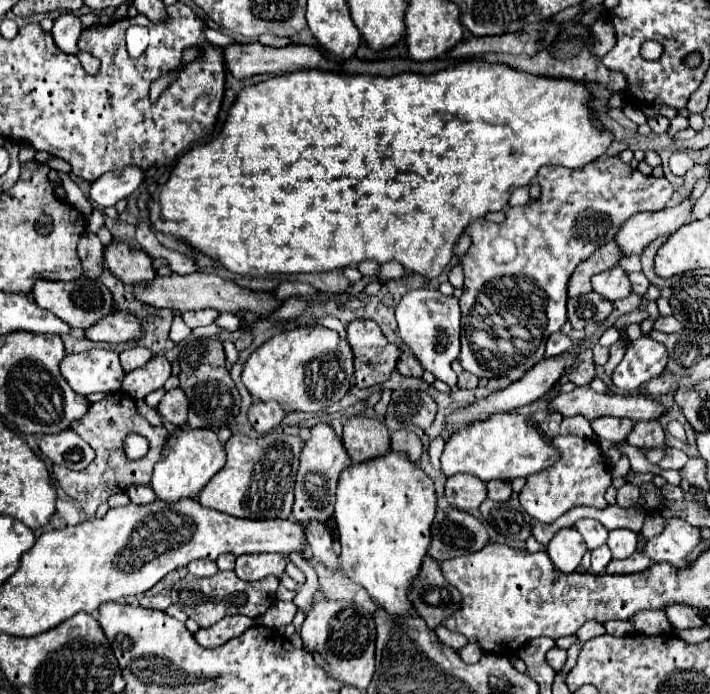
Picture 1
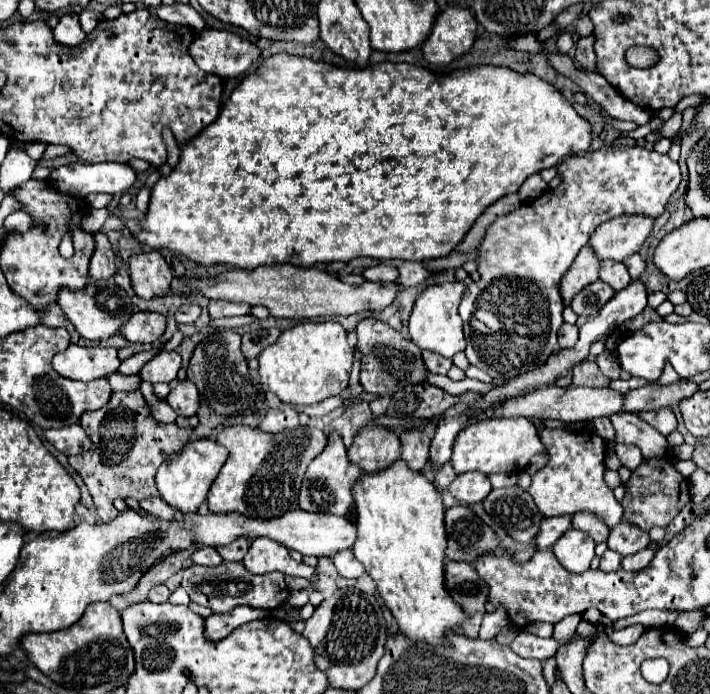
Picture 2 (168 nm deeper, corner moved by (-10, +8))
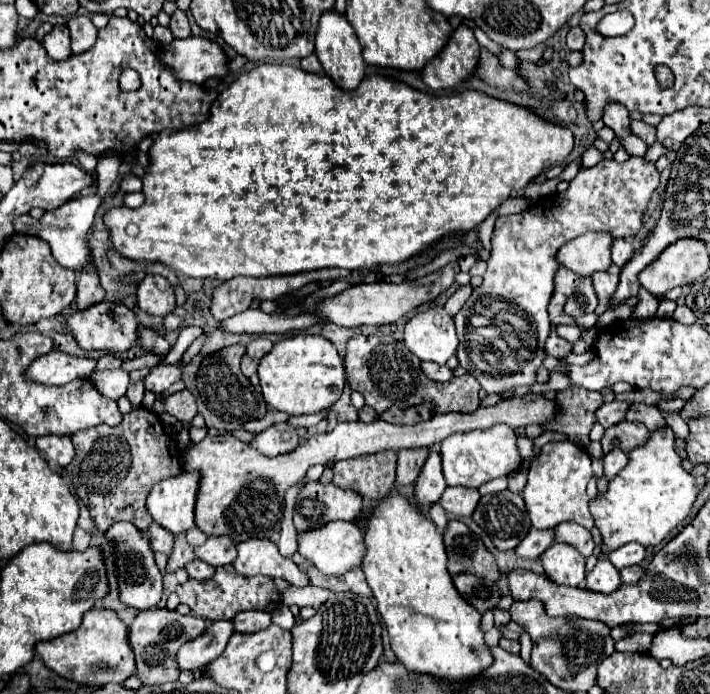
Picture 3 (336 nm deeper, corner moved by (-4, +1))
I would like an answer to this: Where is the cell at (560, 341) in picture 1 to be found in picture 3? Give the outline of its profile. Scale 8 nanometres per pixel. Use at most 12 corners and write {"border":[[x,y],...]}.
{"border":[[555,333],[547,337],[545,353],[551,357],[567,357],[571,343]]}

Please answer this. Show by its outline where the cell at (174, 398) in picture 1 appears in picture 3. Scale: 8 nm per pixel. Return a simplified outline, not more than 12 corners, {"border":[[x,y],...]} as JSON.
{"border":[[187,389],[165,399],[165,411],[177,421],[197,415],[195,397]]}

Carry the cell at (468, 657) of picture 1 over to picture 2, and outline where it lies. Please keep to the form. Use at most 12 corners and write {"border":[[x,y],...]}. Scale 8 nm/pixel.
{"border":[[445,562],[449,594],[469,620],[461,632],[477,638],[487,582],[467,562]]}

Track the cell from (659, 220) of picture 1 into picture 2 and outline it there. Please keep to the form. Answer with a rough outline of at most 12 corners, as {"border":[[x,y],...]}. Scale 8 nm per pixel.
{"border":[[649,216],[603,222],[589,246],[599,260],[639,252],[651,228]]}

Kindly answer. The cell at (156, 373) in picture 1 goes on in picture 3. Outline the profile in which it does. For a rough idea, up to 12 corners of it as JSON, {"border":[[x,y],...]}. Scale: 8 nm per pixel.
{"border":[[157,365],[143,379],[145,389],[161,395],[181,379],[177,365]]}

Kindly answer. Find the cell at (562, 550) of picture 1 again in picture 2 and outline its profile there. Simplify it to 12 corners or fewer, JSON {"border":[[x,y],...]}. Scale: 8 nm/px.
{"border":[[571,528],[553,544],[567,572],[583,574],[595,542]]}

